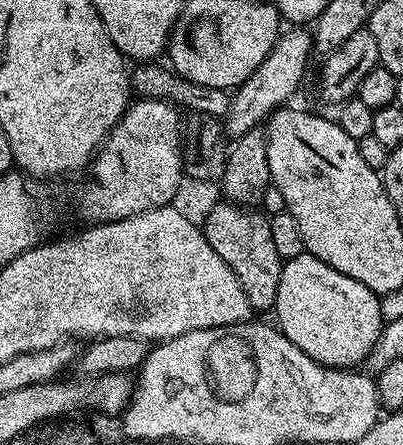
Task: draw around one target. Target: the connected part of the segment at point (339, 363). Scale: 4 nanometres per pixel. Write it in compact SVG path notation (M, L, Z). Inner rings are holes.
M307 251L281 264L274 316L280 332L290 339L290 343L294 343L294 347L310 355L310 359L319 365L338 369L359 366L356 365L359 361L360 364L367 362L368 353L378 343L386 324L380 314L380 297L370 291L370 287L358 283L358 279L350 279L350 275L342 275L342 271L334 271L334 267L322 263L322 259Z

